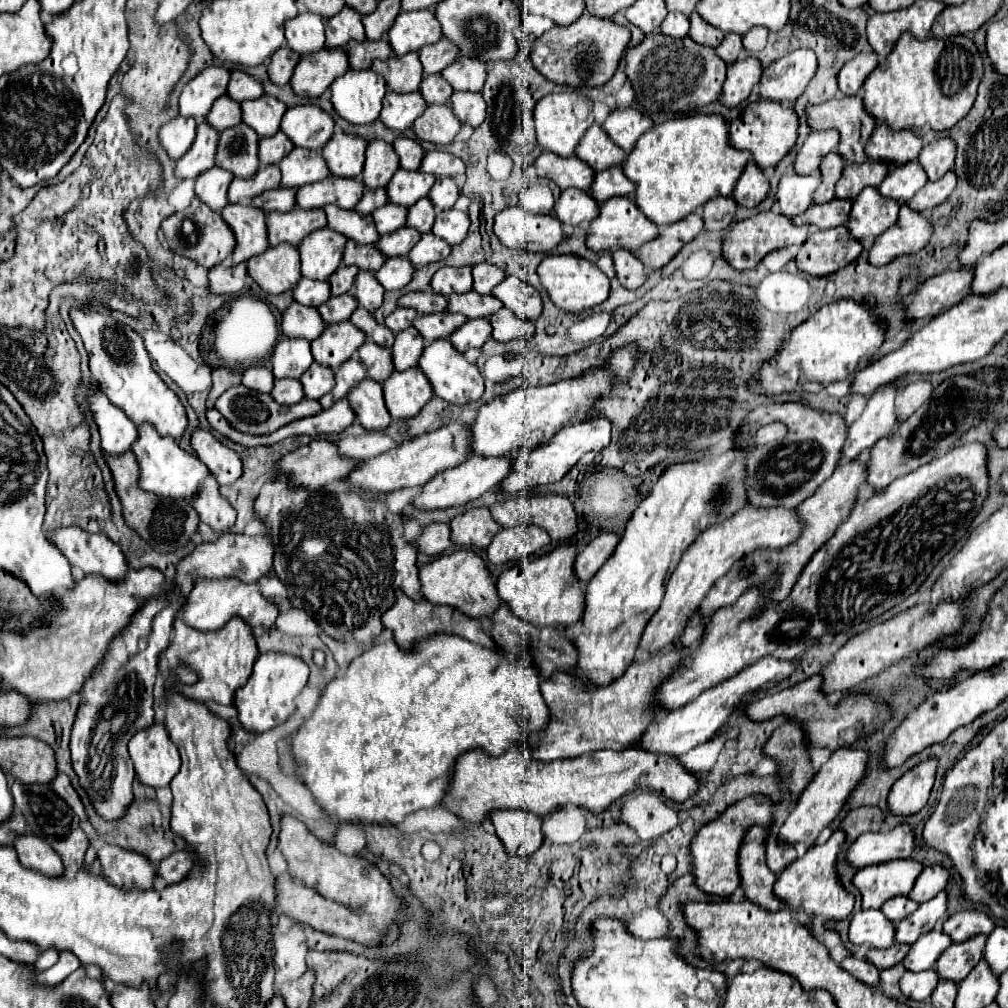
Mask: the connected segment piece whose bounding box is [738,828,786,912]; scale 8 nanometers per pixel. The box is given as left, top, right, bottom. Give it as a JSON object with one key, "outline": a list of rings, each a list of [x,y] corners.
{"outline":[[[752,828],[746,836],[746,842],[742,844],[740,850],[740,878],[742,878],[742,888],[748,896],[750,902],[758,904],[764,910],[776,912],[780,908],[786,908],[786,902],[782,898],[774,896],[774,872],[766,866],[764,860],[764,830]]]}

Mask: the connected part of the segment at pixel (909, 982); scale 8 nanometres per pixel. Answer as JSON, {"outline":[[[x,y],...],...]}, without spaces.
{"outline":[[[934,968],[922,970],[922,972],[908,970],[900,980],[900,988],[912,1000],[928,1000],[930,994],[934,992],[934,988],[938,986],[938,982],[940,982],[940,978]]]}

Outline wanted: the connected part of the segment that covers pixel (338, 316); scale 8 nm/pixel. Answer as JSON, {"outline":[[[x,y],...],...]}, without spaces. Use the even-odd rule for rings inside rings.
{"outline":[[[346,292],[342,296],[332,296],[328,302],[324,302],[318,312],[322,314],[324,322],[328,324],[336,324],[336,322],[344,322],[344,320],[350,320],[350,314],[356,310],[358,306],[358,300],[352,298],[354,294]]]}

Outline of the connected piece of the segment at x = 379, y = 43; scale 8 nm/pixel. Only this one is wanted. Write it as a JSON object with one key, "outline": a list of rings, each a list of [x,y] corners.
{"outline":[[[366,40],[366,42],[348,42],[348,58],[350,68],[354,70],[366,70],[370,68],[372,60],[380,58],[386,60],[392,56],[388,40]]]}

